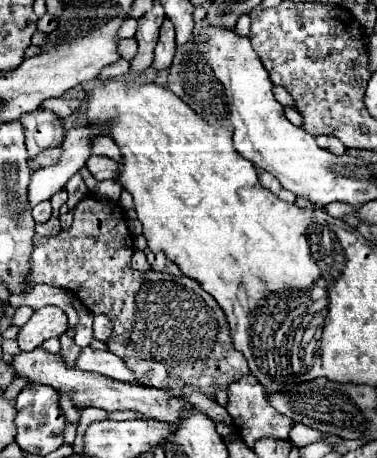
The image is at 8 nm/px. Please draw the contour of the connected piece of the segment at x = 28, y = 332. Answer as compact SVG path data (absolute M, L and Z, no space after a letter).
M45 306L33 312L31 320L21 328L17 342L23 352L39 348L49 338L59 338L67 330L67 314L57 306Z

